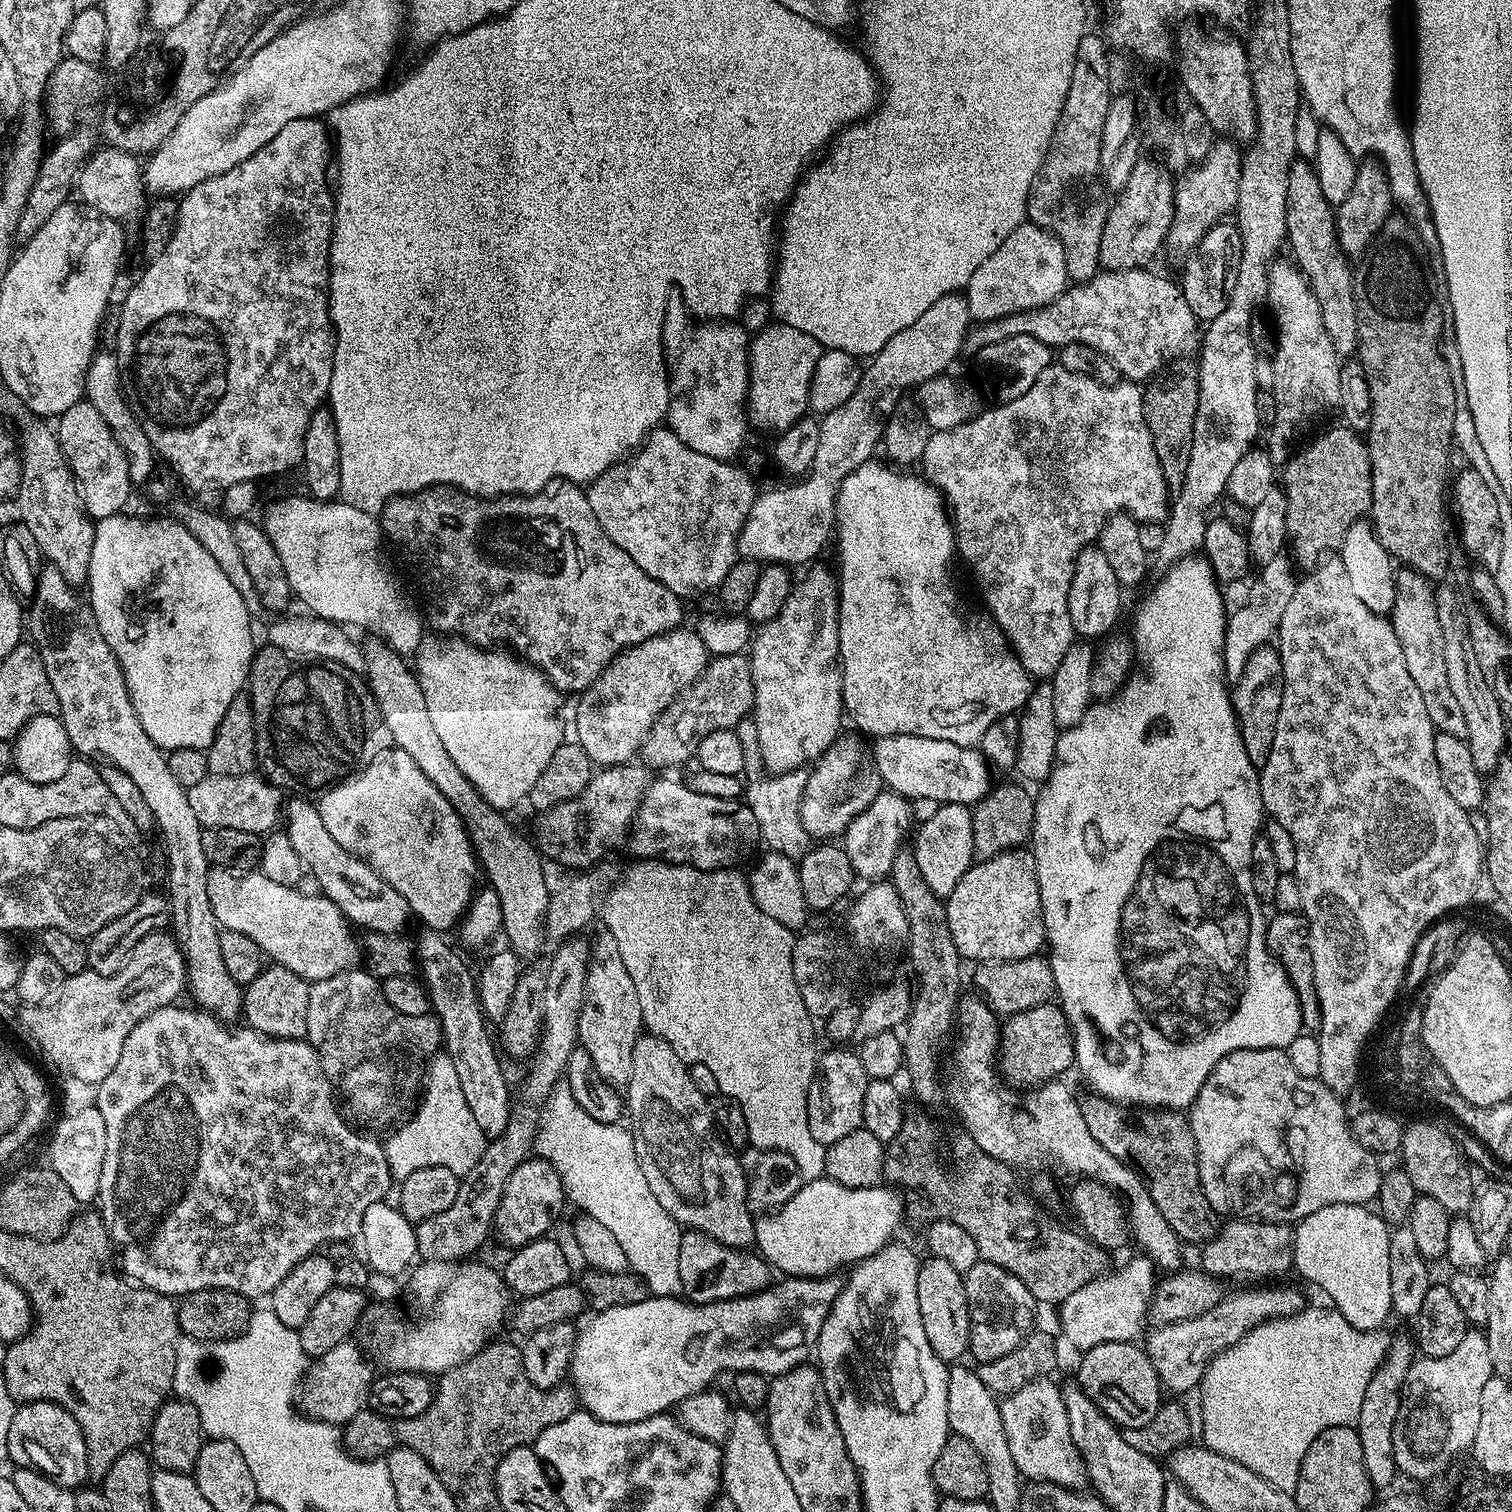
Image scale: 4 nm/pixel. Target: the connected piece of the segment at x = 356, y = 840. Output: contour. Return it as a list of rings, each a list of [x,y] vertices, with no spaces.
[[[395,746],[382,750],[374,762],[352,773],[347,780],[331,785],[320,797],[318,807],[322,826],[330,830],[330,838],[334,838],[342,850],[369,864],[381,880],[394,886],[394,890],[406,898],[409,913],[415,919],[417,916],[421,925],[435,928],[443,934],[448,932],[447,928],[455,929],[459,925],[474,895],[472,879],[476,872],[478,876],[478,861],[472,841],[460,823],[460,815],[452,809],[438,786],[434,786],[434,782],[418,770],[414,758],[410,758],[406,750]]]

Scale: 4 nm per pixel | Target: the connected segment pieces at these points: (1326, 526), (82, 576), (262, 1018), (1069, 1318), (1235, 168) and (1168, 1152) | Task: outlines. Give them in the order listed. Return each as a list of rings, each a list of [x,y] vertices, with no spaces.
[[[1339,426],[1340,428],[1332,428],[1329,432],[1324,432],[1321,434],[1317,440],[1312,440],[1292,461],[1288,464],[1288,469],[1284,472],[1284,482],[1282,482],[1283,487],[1286,489],[1288,497],[1288,517],[1287,519],[1291,521],[1292,525],[1290,528],[1290,546],[1292,542],[1292,548],[1296,551],[1295,559],[1298,561],[1300,559],[1300,564],[1304,567],[1304,570],[1311,569],[1313,565],[1317,563],[1325,554],[1337,547],[1341,543],[1347,530],[1356,521],[1363,521],[1365,517],[1369,515],[1372,506],[1372,467],[1370,466],[1370,454],[1368,453],[1368,445],[1362,439],[1361,433],[1353,432],[1351,428],[1347,426]]]
[[[24,428],[18,432],[18,452],[20,448],[20,487],[18,501],[20,500],[19,519],[30,530],[31,543],[38,549],[39,555],[45,556],[47,563],[66,578],[66,582],[73,586],[84,586],[88,583],[88,570],[90,568],[90,550],[94,544],[96,525],[88,511],[84,508],[84,497],[80,495],[80,486],[75,476],[68,468],[66,458],[60,449],[60,442],[56,439],[55,431],[44,428]]]
[[[269,963],[269,968],[261,967],[252,981],[242,992],[242,1016],[247,1027],[270,1036],[274,1040],[302,1040],[308,1035],[306,1030],[306,1006],[310,1002],[309,981],[294,974],[293,970],[280,964]]]
[[[1139,1259],[1130,1261],[1117,1272],[1109,1271],[1097,1280],[1086,1282],[1082,1290],[1074,1290],[1070,1298],[1058,1305],[1060,1332],[1074,1347],[1087,1350],[1102,1342],[1132,1342],[1137,1339],[1140,1327],[1145,1327],[1148,1302],[1158,1283],[1158,1272],[1152,1261]]]
[[[1224,142],[1213,143],[1209,154],[1195,170],[1197,172],[1188,172],[1181,180],[1177,179],[1174,184],[1172,193],[1172,224],[1168,228],[1166,237],[1166,248],[1169,248],[1177,258],[1183,258],[1189,252],[1194,250],[1194,246],[1198,246],[1198,242],[1202,238],[1202,234],[1206,234],[1206,230],[1210,230],[1213,226],[1221,223],[1225,219],[1224,216],[1233,211],[1236,206],[1236,195],[1238,194],[1238,186],[1240,185],[1240,166],[1242,163],[1241,153],[1236,150],[1233,143]]]
[[[1144,1110],[1139,1114],[1136,1124],[1097,1123],[1094,1131],[1098,1142],[1110,1150],[1122,1166],[1134,1170],[1144,1179],[1150,1198],[1154,1198],[1154,1206],[1162,1210],[1162,1218],[1170,1222],[1174,1234],[1181,1241],[1203,1245],[1218,1231],[1218,1213],[1210,1206],[1202,1190],[1196,1143],[1188,1117],[1180,1110]]]

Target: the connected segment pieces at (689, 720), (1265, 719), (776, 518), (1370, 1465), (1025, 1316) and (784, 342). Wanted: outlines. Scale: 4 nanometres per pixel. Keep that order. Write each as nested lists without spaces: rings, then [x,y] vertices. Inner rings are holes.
[[[732,650],[726,655],[709,659],[704,672],[686,691],[681,692],[675,700],[672,700],[664,710],[658,714],[658,718],[650,726],[650,730],[644,735],[644,742],[640,745],[638,753],[639,759],[643,761],[649,769],[655,768],[676,768],[679,764],[684,764],[687,760],[691,761],[698,750],[698,742],[706,738],[714,730],[723,728],[733,729],[738,721],[747,717],[752,710],[754,698],[754,686],[752,682],[752,671],[748,666],[748,656],[739,651]]]
[[[1271,643],[1264,644],[1258,650],[1254,650],[1250,658],[1246,658],[1242,674],[1231,685],[1232,709],[1240,724],[1242,746],[1246,758],[1257,766],[1264,765],[1270,754],[1270,746],[1274,742],[1274,730],[1278,726],[1278,710],[1282,706],[1283,689],[1280,653]]]
[[[953,294],[950,296],[943,296],[938,298],[938,302],[934,302],[934,306],[925,308],[921,316],[916,317],[914,322],[910,322],[906,326],[906,330],[898,330],[894,334],[894,338],[890,338],[890,342],[886,342],[886,346],[882,346],[882,350],[876,351],[876,355],[871,357],[867,361],[866,367],[861,371],[860,381],[858,386],[854,390],[854,394],[850,394],[850,398],[846,398],[846,402],[842,402],[842,406],[838,406],[834,410],[823,413],[822,419],[820,420],[820,437],[818,438],[818,454],[814,454],[814,462],[810,469],[810,474],[805,475],[803,478],[797,479],[795,482],[788,482],[785,488],[772,488],[769,492],[761,491],[755,501],[753,501],[750,506],[750,510],[746,514],[744,519],[744,525],[740,527],[740,533],[736,539],[736,551],[745,560],[755,560],[757,562],[763,562],[764,564],[783,564],[785,566],[793,566],[792,564],[804,564],[803,566],[808,566],[813,563],[812,560],[820,551],[824,548],[824,543],[827,542],[828,536],[833,535],[834,532],[834,521],[836,518],[836,495],[840,489],[840,484],[844,481],[849,474],[854,470],[858,470],[858,466],[862,466],[866,461],[873,459],[875,450],[877,451],[878,445],[881,443],[884,426],[889,416],[893,412],[897,411],[900,399],[903,398],[904,392],[911,393],[913,390],[920,387],[921,384],[925,384],[930,378],[935,376],[945,375],[949,371],[948,367],[956,360],[956,355],[961,355],[962,349],[964,347],[964,337],[967,336],[970,327],[970,317],[968,314],[968,302],[963,295]]]
[[[1393,1342],[1380,1369],[1370,1378],[1370,1386],[1366,1386],[1366,1398],[1362,1398],[1362,1410],[1355,1422],[1355,1430],[1362,1442],[1362,1462],[1366,1466],[1366,1474],[1370,1478],[1373,1489],[1388,1488],[1392,1479],[1397,1479],[1396,1463],[1394,1462],[1394,1422],[1398,1418],[1400,1391],[1406,1382],[1406,1374],[1414,1359],[1414,1348],[1411,1343]]]
[[[989,1260],[978,1261],[970,1270],[963,1273],[966,1302],[970,1314],[970,1338],[968,1352],[976,1359],[977,1365],[994,1362],[994,1358],[1003,1358],[1010,1354],[1033,1331],[1032,1323],[1036,1320],[1038,1302],[1022,1286],[1014,1274],[994,1266]]]
[[[772,322],[751,337],[745,415],[755,431],[785,432],[807,413],[810,382],[824,352],[823,344],[812,333],[791,324]]]

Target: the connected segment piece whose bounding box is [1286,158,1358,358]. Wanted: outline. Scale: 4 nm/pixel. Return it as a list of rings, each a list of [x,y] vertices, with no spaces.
[[[1297,159],[1288,171],[1286,182],[1286,237],[1287,247],[1292,247],[1291,259],[1308,282],[1313,297],[1317,299],[1321,311],[1322,326],[1336,354],[1340,358],[1357,355],[1358,318],[1354,302],[1353,269],[1336,242],[1336,217],[1333,205],[1322,198],[1322,188],[1318,186],[1318,174],[1307,159]]]

